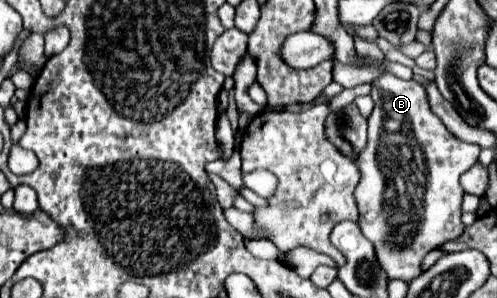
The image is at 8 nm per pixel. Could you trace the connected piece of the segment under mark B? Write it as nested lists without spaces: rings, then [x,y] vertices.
[[[383,74],[373,82],[371,98],[375,108],[367,118],[367,144],[357,156],[357,166],[361,170],[361,182],[355,190],[355,200],[361,212],[357,224],[367,240],[373,242],[377,262],[389,280],[399,278],[409,282],[421,274],[421,262],[427,252],[455,240],[465,230],[465,224],[461,222],[461,200],[465,192],[459,186],[459,176],[477,162],[481,148],[459,140],[445,128],[445,124],[441,124],[425,100],[425,88],[415,80]]]

